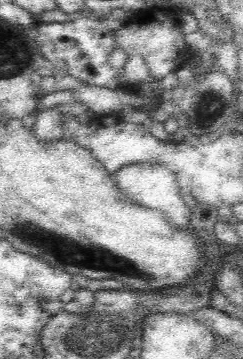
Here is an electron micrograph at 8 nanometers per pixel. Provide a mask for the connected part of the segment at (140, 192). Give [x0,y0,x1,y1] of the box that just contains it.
[114,163,192,227]

